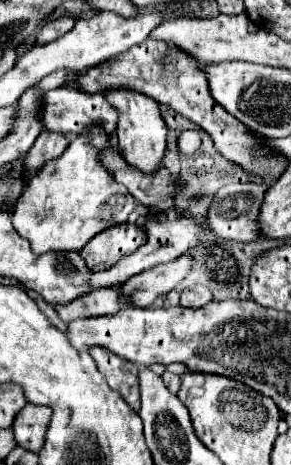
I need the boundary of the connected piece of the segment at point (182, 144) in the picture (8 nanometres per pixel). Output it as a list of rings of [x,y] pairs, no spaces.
[[[186,131],[178,139],[178,147],[184,151],[184,155],[192,155],[200,147],[200,137],[196,135],[196,131]]]

